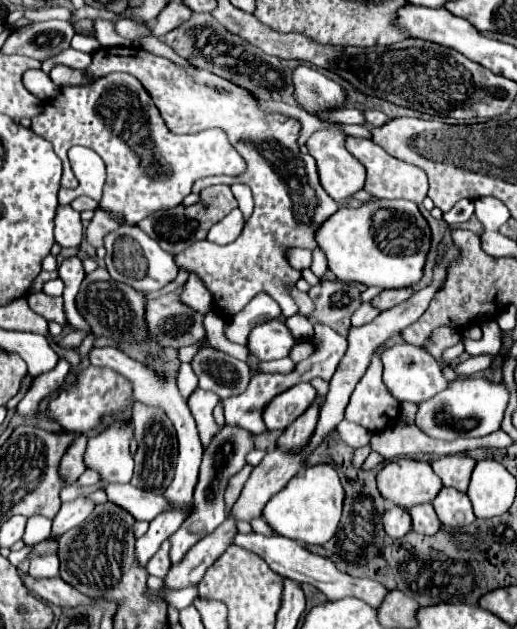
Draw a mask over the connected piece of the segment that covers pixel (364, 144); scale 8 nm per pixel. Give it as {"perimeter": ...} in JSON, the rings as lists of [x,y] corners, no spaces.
{"perimeter":[[[348,136],[346,138],[346,148],[356,160],[360,160],[366,166],[366,176],[368,178],[366,178],[364,190],[370,196],[374,196],[374,198],[404,198],[404,200],[412,200],[416,204],[422,204],[422,200],[426,198],[426,192],[428,192],[428,180],[426,180],[426,174],[418,166],[412,166],[408,162],[392,158],[390,154],[386,154],[372,140],[362,140],[362,138]]]}

